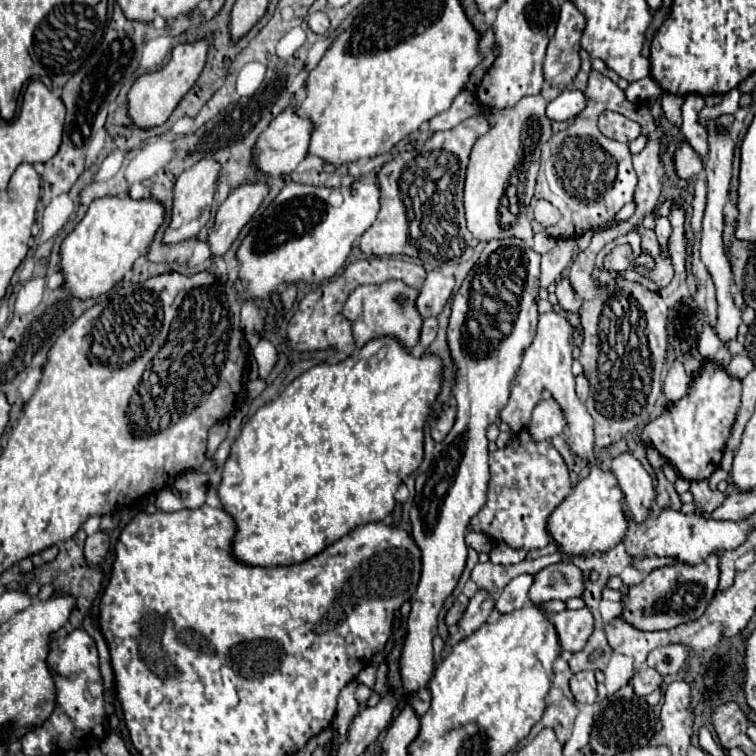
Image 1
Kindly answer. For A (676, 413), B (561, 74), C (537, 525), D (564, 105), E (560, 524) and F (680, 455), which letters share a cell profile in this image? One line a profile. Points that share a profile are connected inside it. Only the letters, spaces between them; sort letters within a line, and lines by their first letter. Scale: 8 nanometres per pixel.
A F
B
C
D
E

